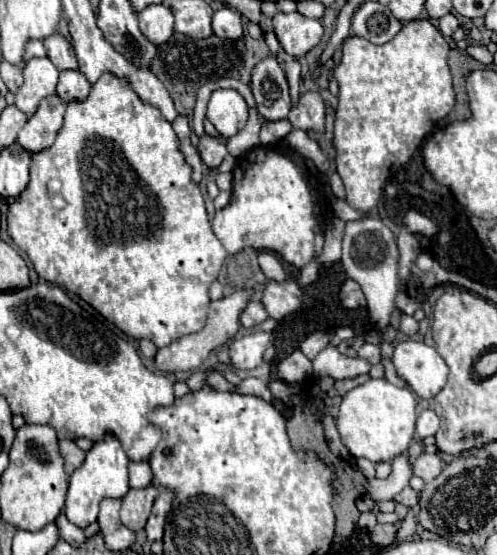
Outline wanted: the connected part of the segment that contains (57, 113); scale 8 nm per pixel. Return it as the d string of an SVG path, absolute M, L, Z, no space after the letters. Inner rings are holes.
M59 95L45 97L37 109L37 113L27 121L27 125L19 131L17 143L31 153L39 153L53 145L59 129L63 127L65 103Z

